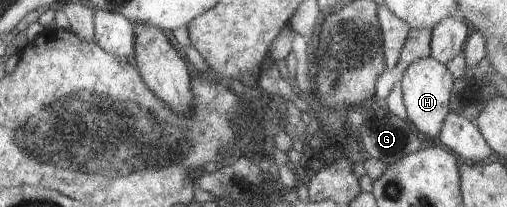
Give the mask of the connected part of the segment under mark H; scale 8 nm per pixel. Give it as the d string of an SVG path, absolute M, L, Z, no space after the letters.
M430 56L414 59L402 73L400 79L401 95L407 119L416 129L428 138L436 138L440 134L445 116L449 114L449 102L452 97L455 78L445 65Z

